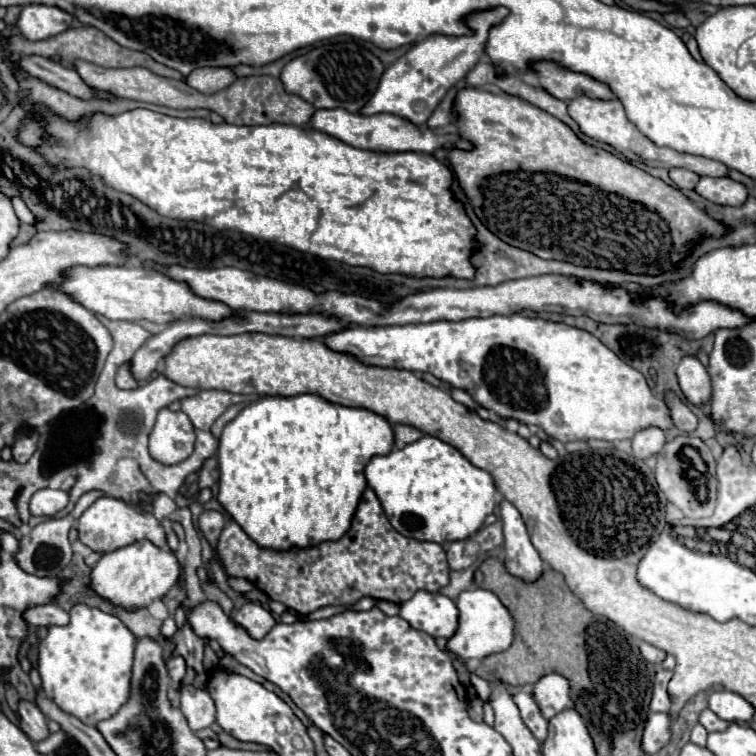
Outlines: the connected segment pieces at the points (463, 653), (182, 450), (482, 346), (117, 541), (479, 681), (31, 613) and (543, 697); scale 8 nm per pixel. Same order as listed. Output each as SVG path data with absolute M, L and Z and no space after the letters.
M471 588L463 590L457 598L457 608L459 608L459 628L453 638L449 638L447 648L461 656L463 660L481 660L489 654L503 652L511 646L513 642L513 616L511 612L501 604L501 600L483 588Z
M163 408L149 434L149 454L161 464L177 464L191 456L193 444L195 432L187 414Z
M495 314L487 318L467 318L459 322L437 320L427 324L405 326L353 326L343 332L325 336L325 344L337 352L349 352L369 366L403 368L411 372L429 372L435 378L461 388L473 396L473 400L493 410L505 420L521 424L535 424L547 432L547 436L565 442L575 440L625 440L647 426L659 426L669 430L673 426L669 408L661 398L655 398L649 390L643 374L615 356L587 330L567 326L563 322L551 322L543 318L529 318L523 314Z
M101 496L99 500L95 500L79 518L77 522L77 530L79 530L79 540L89 546L91 550L99 552L99 554L107 554L107 552L113 552L117 548L123 548L123 546L129 546L133 542L139 542L139 540L149 540L153 542L155 546L163 548L165 546L165 530L163 526L159 524L159 520L145 512L143 508L131 504L131 502L123 502L123 500L117 500L117 498L111 498L111 496Z
M474 672L470 676L471 684L475 687L478 697L485 701L489 700L489 682L477 676Z
M57 604L33 606L23 612L23 620L33 626L65 626L69 622L69 614Z
M547 674L533 686L533 696L541 708L541 714L549 720L555 714L573 708L573 700L569 696L569 680L561 674Z

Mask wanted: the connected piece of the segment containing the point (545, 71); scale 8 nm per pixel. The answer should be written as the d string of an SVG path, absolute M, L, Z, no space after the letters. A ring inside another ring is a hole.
M535 62L535 74L541 80L541 86L559 100L573 100L579 96L611 100L615 94L603 82L593 80L591 76L569 72L555 62Z

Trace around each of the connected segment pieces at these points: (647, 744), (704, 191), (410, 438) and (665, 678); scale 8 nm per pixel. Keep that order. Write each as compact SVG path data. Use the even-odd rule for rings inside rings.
M649 714L641 738L641 750L645 754L659 752L671 736L671 720L669 714Z
M703 176L697 182L695 192L705 200L713 204L723 204L723 206L741 206L747 200L747 188L735 182L733 178Z
M397 424L395 426L395 448L403 448L415 440L419 440L423 436L421 430L407 426L407 424Z
M657 670L655 676L655 684L653 684L653 696L649 702L649 710L651 712L667 712L671 706L669 694L667 694L667 682L671 680L671 672L669 670Z

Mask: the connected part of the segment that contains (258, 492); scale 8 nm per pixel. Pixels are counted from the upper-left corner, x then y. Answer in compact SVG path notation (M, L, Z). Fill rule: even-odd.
M297 394L297 396L263 396L257 402L245 406L235 420L231 420L221 434L219 440L219 502L223 504L223 508L235 518L235 522L239 522L239 526L243 526L243 530L247 530L247 534L263 548L275 548L275 550L287 550L291 546L299 546L305 548L309 544L319 544L323 540L339 540L351 526L355 508L359 504L359 498L367 486L365 480L365 466L367 462L377 456L377 454L389 454L393 450L393 426L389 424L389 420L381 414L375 414L371 410L365 408L349 408L349 406L341 406L341 404L333 404L329 400L325 400L319 394Z

